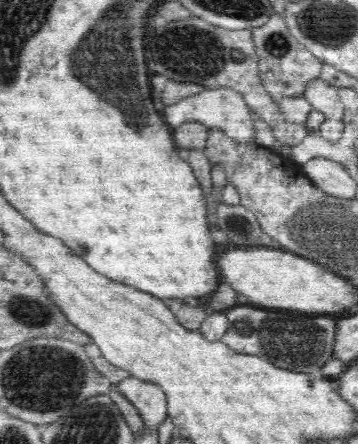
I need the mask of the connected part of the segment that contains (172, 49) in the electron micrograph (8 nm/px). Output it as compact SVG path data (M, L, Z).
M201 18L175 20L153 32L147 44L149 68L169 80L195 82L205 89L230 88L245 99L254 116L271 126L272 132L282 144L295 146L303 142L309 130L305 125L288 123L281 107L267 93L259 76L259 57L250 30L226 30Z

